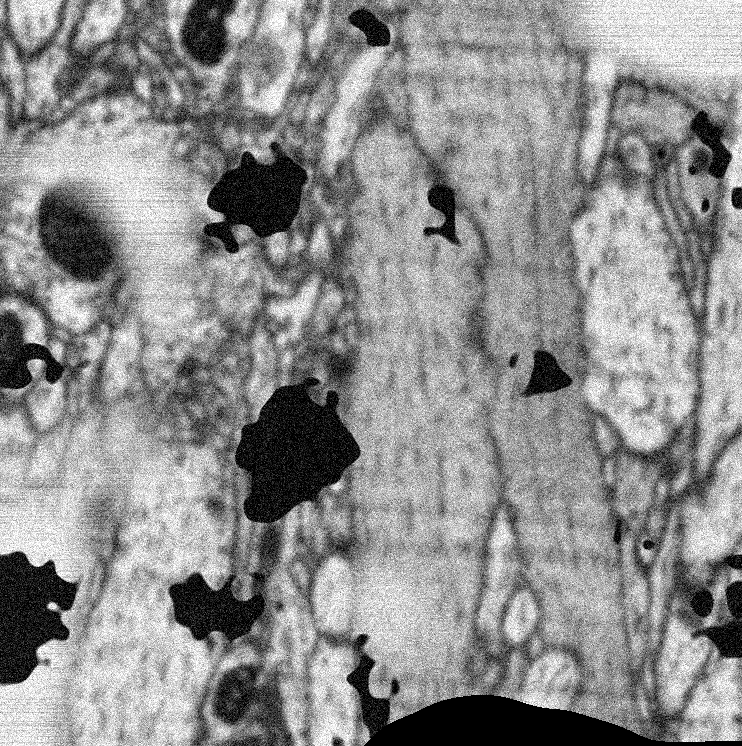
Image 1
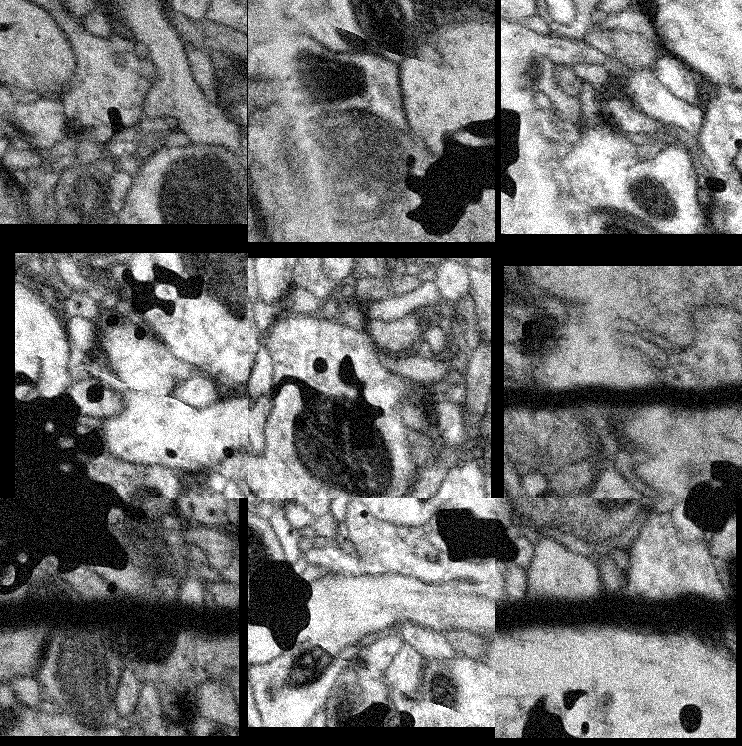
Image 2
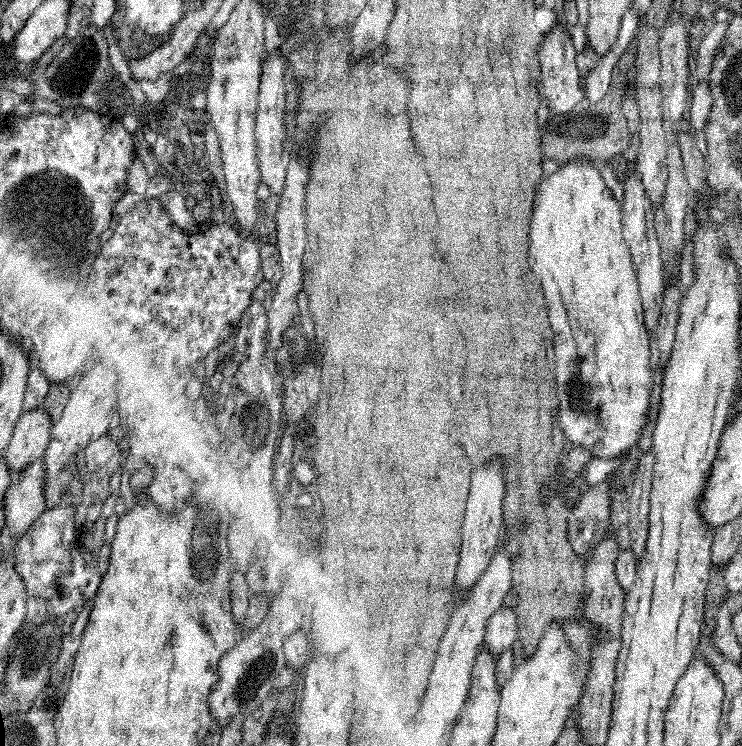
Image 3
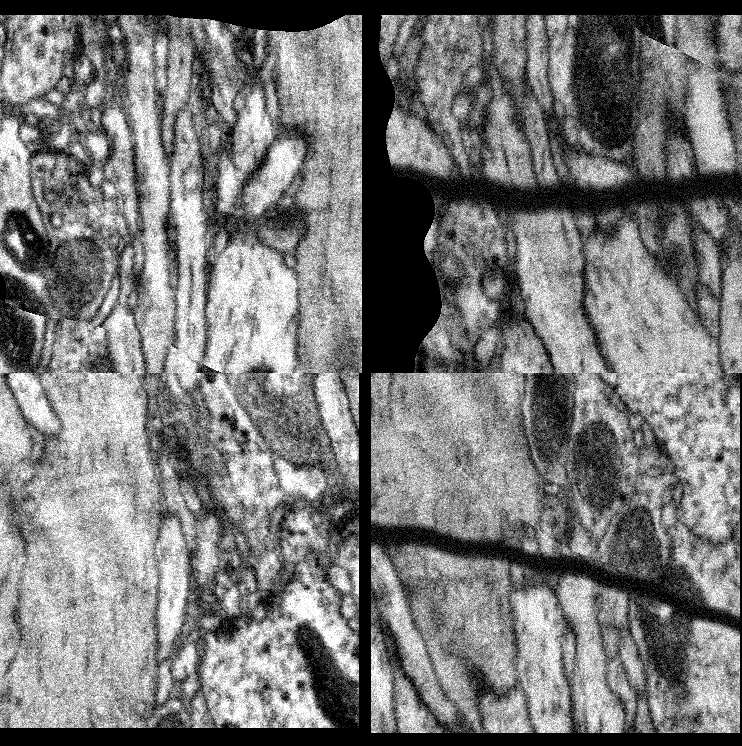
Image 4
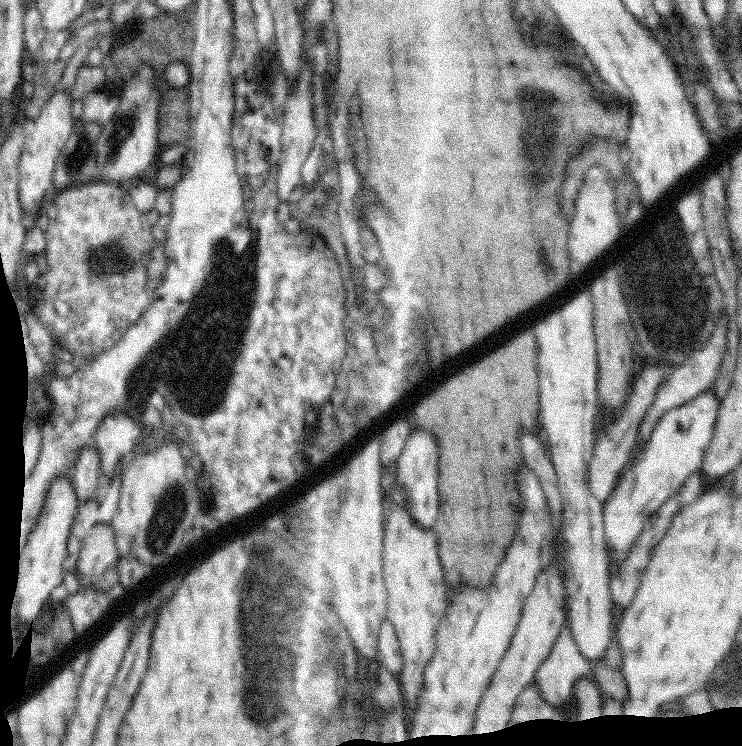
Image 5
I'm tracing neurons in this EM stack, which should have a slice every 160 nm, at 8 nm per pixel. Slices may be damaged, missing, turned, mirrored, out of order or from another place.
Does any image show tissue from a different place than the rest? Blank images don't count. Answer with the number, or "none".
2

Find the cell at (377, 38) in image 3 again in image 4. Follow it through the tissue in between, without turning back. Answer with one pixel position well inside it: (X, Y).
(24, 385)

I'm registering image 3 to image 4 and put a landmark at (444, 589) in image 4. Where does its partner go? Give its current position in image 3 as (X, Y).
(398, 588)

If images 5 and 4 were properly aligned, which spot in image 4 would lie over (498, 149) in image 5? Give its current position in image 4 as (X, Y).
(47, 578)

